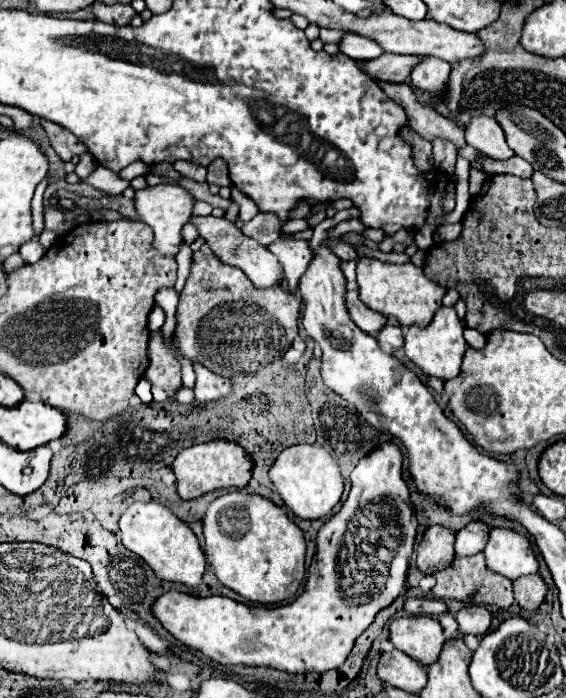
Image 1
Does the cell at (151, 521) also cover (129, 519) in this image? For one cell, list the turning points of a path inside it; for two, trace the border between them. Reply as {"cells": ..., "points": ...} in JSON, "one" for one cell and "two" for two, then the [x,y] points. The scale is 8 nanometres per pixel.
{"cells":"one","points":[[125,528]]}

